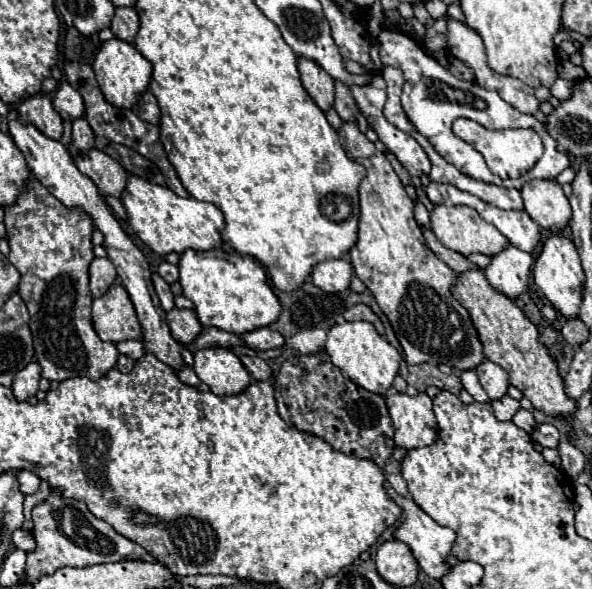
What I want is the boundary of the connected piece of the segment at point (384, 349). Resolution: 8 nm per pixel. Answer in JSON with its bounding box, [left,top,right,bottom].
[325,321,401,395]

